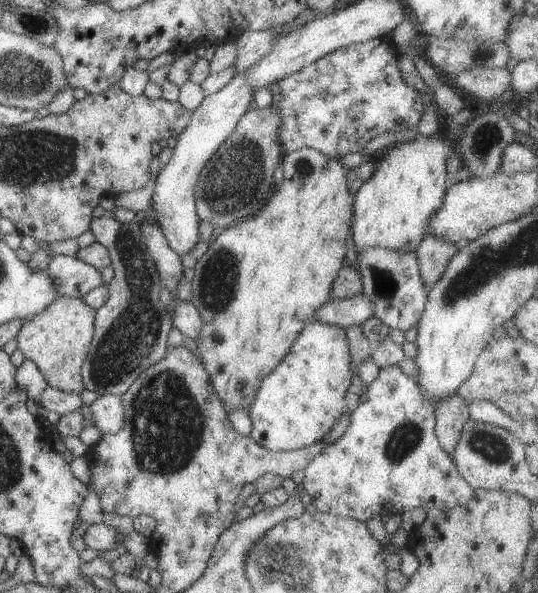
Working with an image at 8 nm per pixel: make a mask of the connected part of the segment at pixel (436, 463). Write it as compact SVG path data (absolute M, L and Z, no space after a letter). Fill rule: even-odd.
M396 366L382 368L380 374L375 378L375 381L368 387L368 397L364 403L360 403L352 413L350 413L350 425L344 435L339 439L336 439L333 443L329 443L306 465L305 476L303 479L304 489L308 493L316 493L314 497L314 507L318 512L330 513L332 515L340 515L340 517L350 517L358 521L366 522L370 517L374 515L384 516L385 514L402 514L412 507L420 507L424 511L428 511L430 508L448 509L452 507L460 507L464 503L468 503L469 499L472 499L475 489L460 475L458 468L454 465L450 455L442 449L440 442L438 441L438 435L435 431L436 415L434 409L434 403L432 399L423 393L418 386L416 377L405 375L401 369Z

